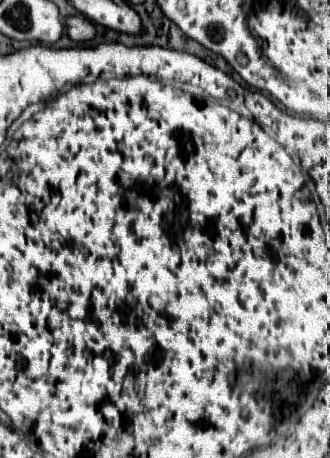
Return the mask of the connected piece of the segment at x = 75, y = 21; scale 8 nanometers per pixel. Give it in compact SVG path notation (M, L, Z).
M72 16L66 20L66 32L74 42L88 42L96 36L94 24L84 16Z

